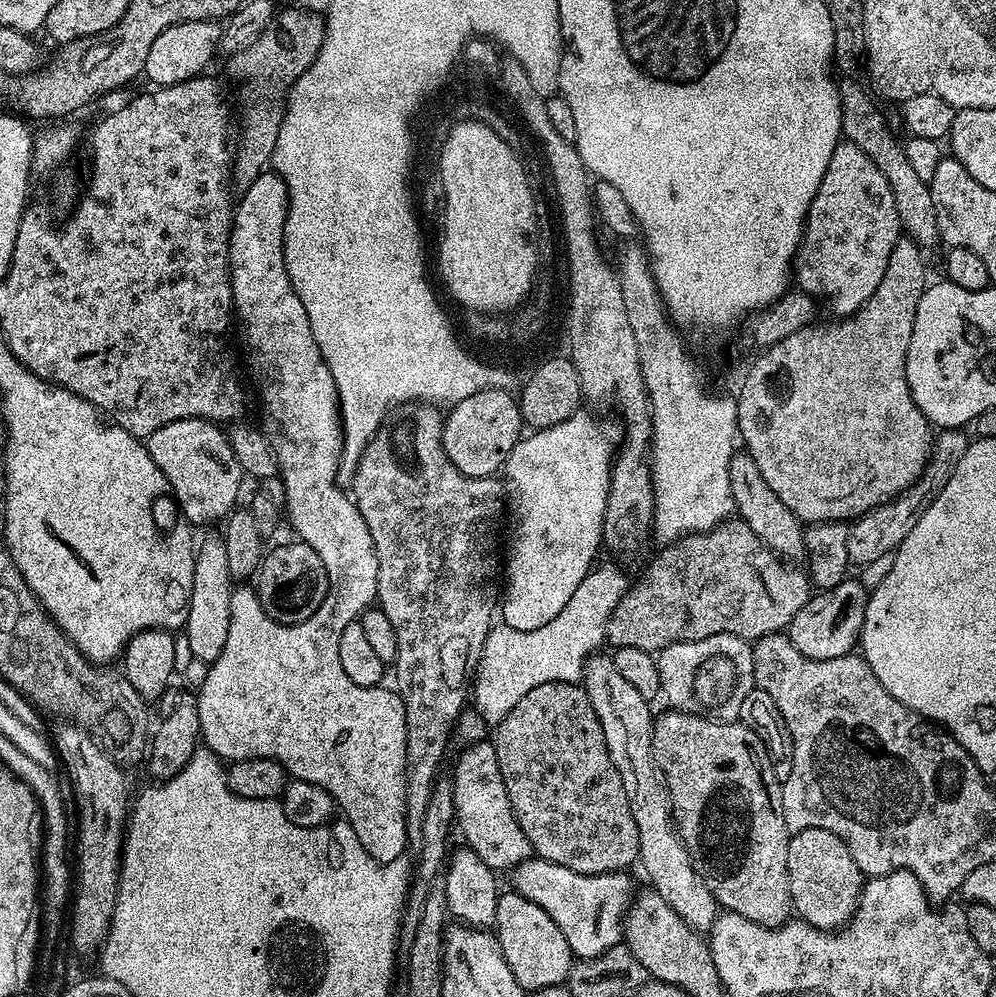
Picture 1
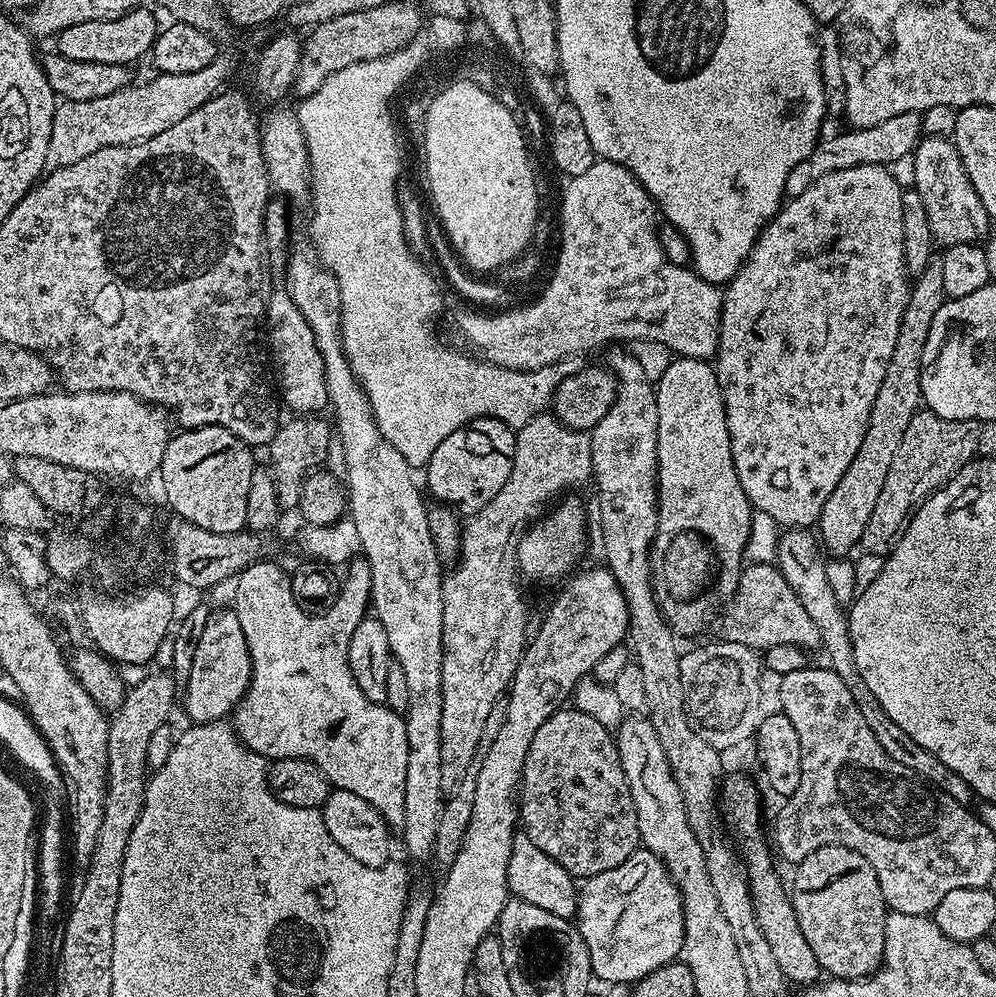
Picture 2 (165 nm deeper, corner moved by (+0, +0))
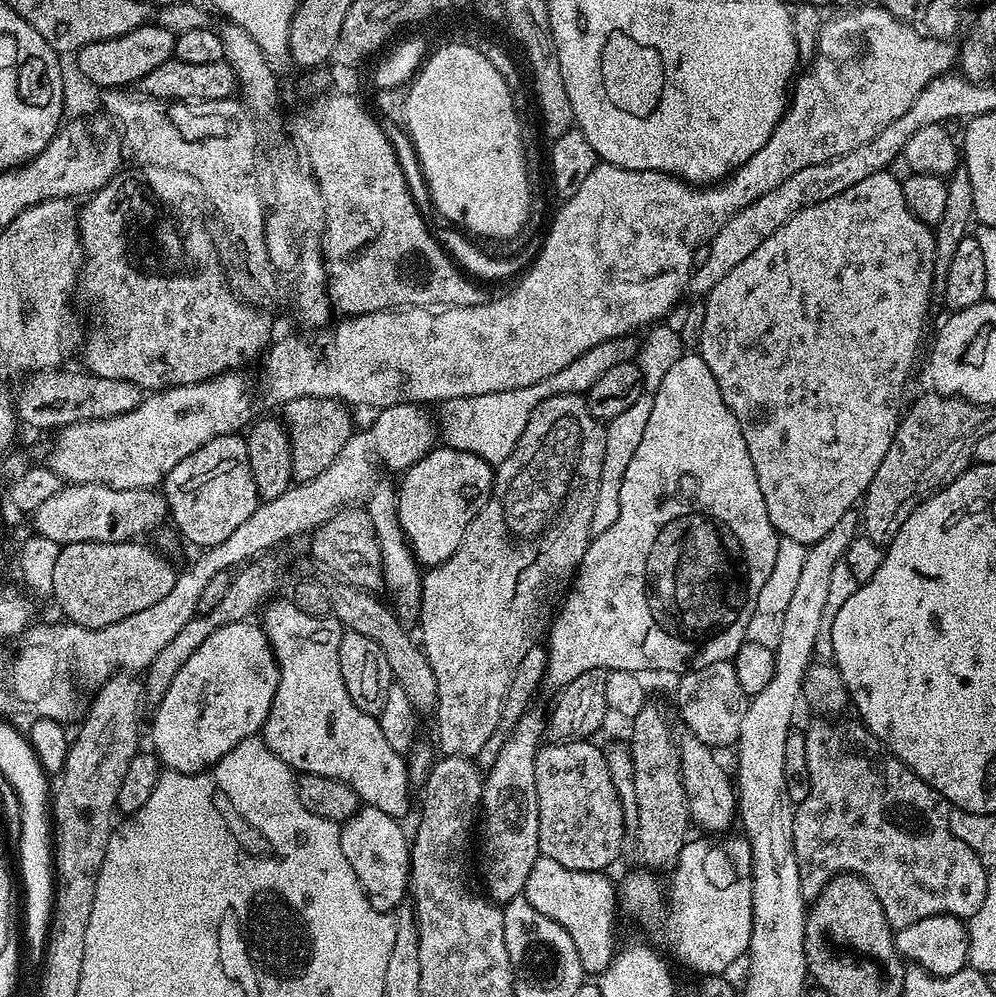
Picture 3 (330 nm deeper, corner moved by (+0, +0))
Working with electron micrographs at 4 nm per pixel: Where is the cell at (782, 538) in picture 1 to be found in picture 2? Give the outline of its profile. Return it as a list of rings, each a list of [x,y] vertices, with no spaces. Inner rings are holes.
[[[787,529],[783,532],[785,533],[781,536],[778,544],[779,554],[776,566],[802,602],[802,606],[805,607],[806,614],[810,616],[814,626],[818,628],[821,647],[825,648],[830,660],[828,661],[829,667],[845,683],[851,697],[854,698],[855,705],[862,713],[862,718],[865,719],[866,724],[878,740],[878,744],[886,750],[888,757],[908,769],[914,770],[921,776],[921,779],[927,780],[933,787],[941,788],[944,793],[950,794],[950,798],[954,798],[959,805],[969,807],[973,803],[971,800],[974,800],[974,793],[969,784],[949,767],[946,767],[937,758],[936,753],[926,751],[924,747],[918,746],[902,730],[902,726],[893,722],[891,713],[885,711],[881,703],[878,702],[878,698],[871,693],[870,688],[863,681],[861,674],[858,673],[857,664],[854,662],[853,643],[850,642],[847,613],[828,583],[826,565],[818,556],[818,554],[820,555],[820,546],[817,537],[809,529]]]

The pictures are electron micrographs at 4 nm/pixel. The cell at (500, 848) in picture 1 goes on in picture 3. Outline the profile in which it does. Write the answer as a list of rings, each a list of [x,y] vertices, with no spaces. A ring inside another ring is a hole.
[[[541,855],[534,862],[534,870],[530,870],[530,878],[526,878],[522,893],[530,906],[538,910],[538,914],[546,914],[546,918],[558,922],[558,926],[562,926],[562,930],[574,938],[578,946],[578,958],[582,958],[582,966],[588,974],[606,971],[618,951],[615,936],[618,888],[606,877],[604,872],[570,870],[554,862],[554,858]]]

